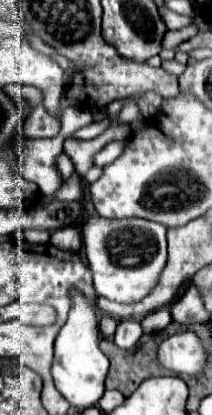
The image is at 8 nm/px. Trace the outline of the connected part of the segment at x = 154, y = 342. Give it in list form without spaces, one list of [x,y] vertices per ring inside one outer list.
[[[167,330],[159,332],[159,334],[145,334],[141,336],[137,348],[129,354],[123,354],[113,340],[101,338],[99,348],[101,352],[111,360],[111,368],[105,380],[105,388],[107,390],[119,390],[125,396],[129,396],[133,390],[137,390],[139,382],[147,380],[149,376],[161,376],[167,374],[165,368],[161,368],[157,356],[155,356],[155,348],[167,338]]]

